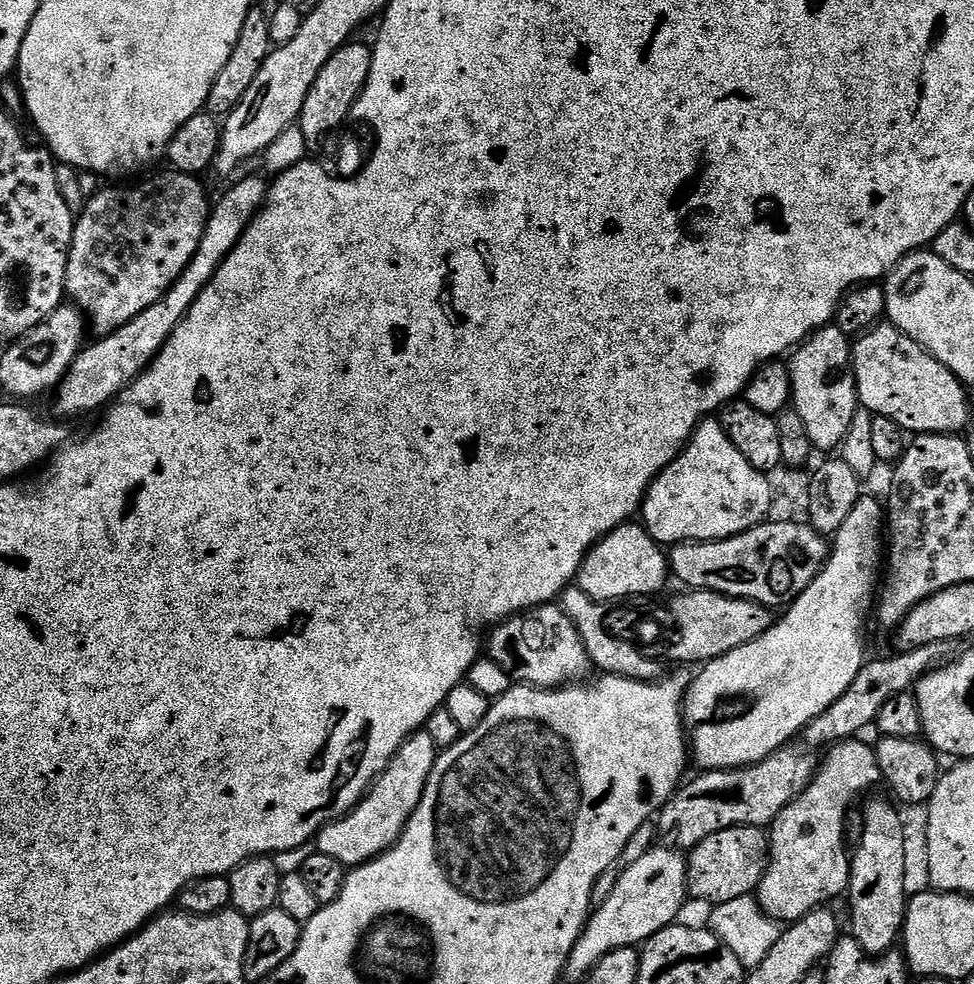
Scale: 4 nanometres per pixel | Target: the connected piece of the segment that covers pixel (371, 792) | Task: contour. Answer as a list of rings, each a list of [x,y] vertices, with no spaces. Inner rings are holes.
[[[427,730],[410,736],[396,751],[388,769],[377,780],[373,780],[372,787],[356,803],[356,807],[327,824],[320,835],[315,837],[315,847],[322,854],[330,854],[330,858],[342,862],[348,870],[367,864],[369,860],[375,860],[383,852],[391,850],[400,841],[400,835],[404,833],[414,810],[418,810],[418,802],[422,802],[422,794],[426,790],[430,770],[434,770],[437,755],[436,743]]]

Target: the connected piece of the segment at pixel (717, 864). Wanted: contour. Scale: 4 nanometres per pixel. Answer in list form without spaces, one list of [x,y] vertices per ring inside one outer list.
[[[763,827],[727,828],[718,834],[710,834],[710,838],[698,842],[698,846],[687,853],[689,893],[705,900],[708,906],[751,896],[759,889],[769,855],[770,840]]]

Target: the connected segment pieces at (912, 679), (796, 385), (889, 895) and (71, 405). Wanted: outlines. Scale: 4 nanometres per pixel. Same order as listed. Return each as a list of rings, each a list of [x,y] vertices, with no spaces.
[[[931,644],[900,650],[897,651],[897,656],[884,656],[881,660],[869,659],[862,666],[862,670],[858,670],[858,678],[850,682],[850,690],[846,690],[846,694],[842,694],[842,698],[838,698],[834,706],[822,710],[818,718],[814,718],[804,727],[803,743],[809,749],[824,750],[840,743],[841,740],[859,737],[863,733],[860,732],[863,728],[871,729],[875,725],[882,706],[886,706],[886,702],[890,702],[894,694],[912,692],[916,683],[945,659],[944,651],[946,651],[945,645]]]
[[[825,326],[812,333],[787,361],[792,379],[791,407],[806,425],[806,434],[810,434],[810,442],[817,453],[832,454],[839,449],[860,407],[852,369],[852,345],[853,341],[842,329]]]
[[[891,799],[872,800],[864,808],[864,833],[860,845],[850,856],[852,869],[848,875],[846,901],[852,911],[851,939],[858,942],[865,957],[875,958],[897,947],[904,930],[904,914],[908,911],[910,891],[908,892],[908,852],[904,849],[904,824],[896,813],[897,805]]]
[[[263,175],[260,176],[248,176],[245,180],[238,181],[217,204],[215,201],[214,207],[208,214],[206,230],[198,246],[198,254],[194,254],[190,266],[186,266],[178,282],[174,282],[174,286],[163,298],[154,302],[150,310],[142,310],[138,318],[126,322],[126,326],[114,330],[109,336],[93,339],[93,344],[91,341],[80,349],[72,367],[55,389],[57,417],[84,416],[87,412],[96,411],[99,413],[148,368],[149,362],[159,354],[170,334],[178,326],[178,322],[182,322],[190,306],[194,306],[200,291],[207,286],[210,278],[216,276],[216,271],[220,269],[230,250],[239,242],[240,235],[248,229],[248,223],[263,207],[264,200],[268,196],[269,181]]]

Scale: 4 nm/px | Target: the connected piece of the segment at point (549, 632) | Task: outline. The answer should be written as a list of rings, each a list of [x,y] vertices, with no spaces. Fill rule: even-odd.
[[[559,603],[541,604],[538,608],[530,608],[523,615],[517,614],[503,620],[501,624],[495,625],[491,629],[492,637],[486,640],[487,655],[502,670],[506,670],[513,681],[519,682],[524,686],[534,688],[559,688],[561,686],[572,686],[577,682],[584,682],[589,679],[588,676],[594,672],[594,665],[574,622],[566,618],[564,609]]]

